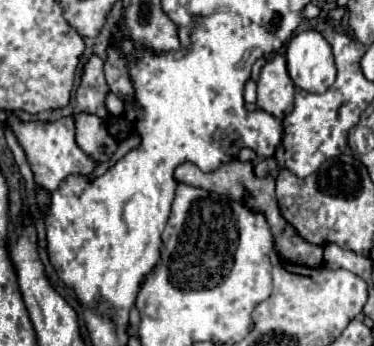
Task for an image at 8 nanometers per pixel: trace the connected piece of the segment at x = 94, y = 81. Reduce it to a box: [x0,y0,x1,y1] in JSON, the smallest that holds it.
[73,54,109,118]

